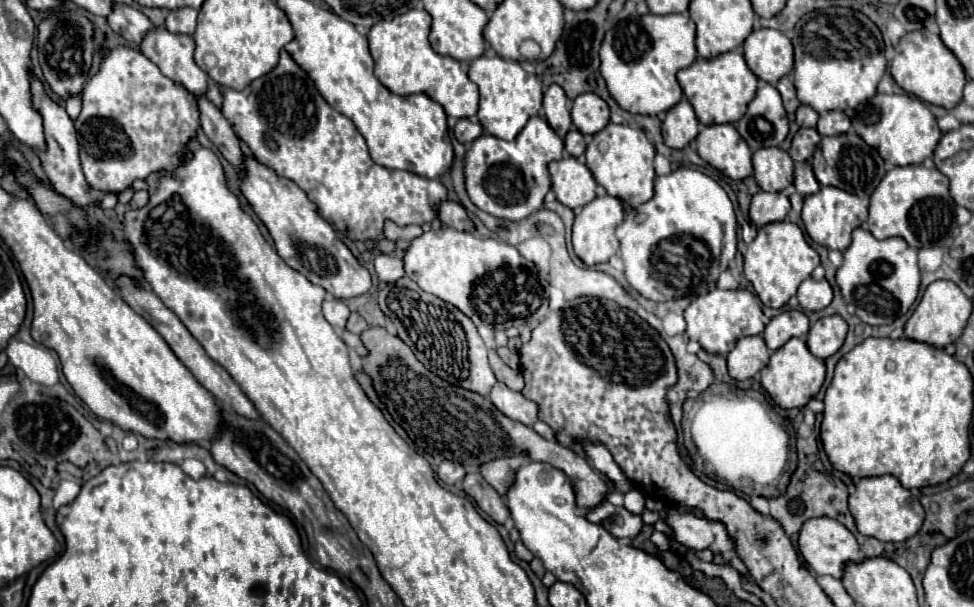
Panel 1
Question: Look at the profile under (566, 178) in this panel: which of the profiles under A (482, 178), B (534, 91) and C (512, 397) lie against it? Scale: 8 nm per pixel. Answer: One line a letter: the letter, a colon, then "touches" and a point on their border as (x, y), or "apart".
A: touches (549, 171)
B: apart
C: apart

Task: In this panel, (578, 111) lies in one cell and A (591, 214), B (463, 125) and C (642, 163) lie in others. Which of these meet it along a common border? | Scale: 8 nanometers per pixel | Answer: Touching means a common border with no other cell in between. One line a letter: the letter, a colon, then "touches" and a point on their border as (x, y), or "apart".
A: apart
B: apart
C: touches (600, 130)

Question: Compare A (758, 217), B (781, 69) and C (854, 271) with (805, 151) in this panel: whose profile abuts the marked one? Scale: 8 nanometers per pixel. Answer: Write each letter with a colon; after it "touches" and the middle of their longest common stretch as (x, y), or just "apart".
A: apart
B: apart
C: apart

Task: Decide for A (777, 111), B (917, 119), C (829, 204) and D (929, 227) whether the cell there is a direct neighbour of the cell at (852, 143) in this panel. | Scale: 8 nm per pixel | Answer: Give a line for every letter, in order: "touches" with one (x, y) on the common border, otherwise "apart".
A: apart
B: touches (870, 146)
C: touches (846, 191)
D: touches (878, 184)

